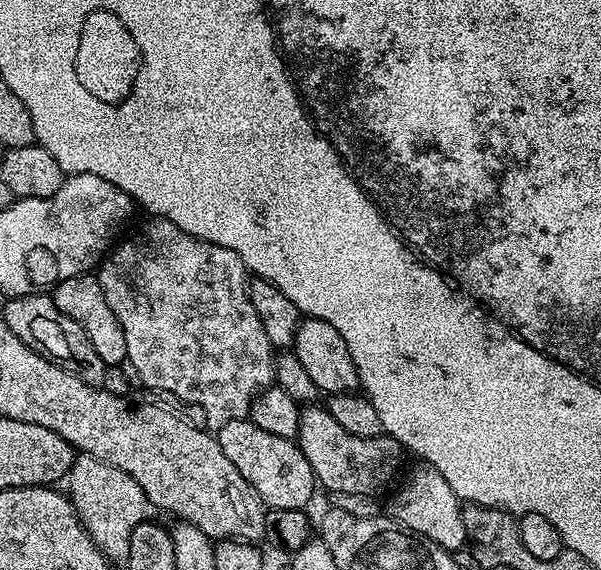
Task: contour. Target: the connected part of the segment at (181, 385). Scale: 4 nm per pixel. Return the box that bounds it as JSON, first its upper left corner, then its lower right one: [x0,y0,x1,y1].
[98,218,276,430]

